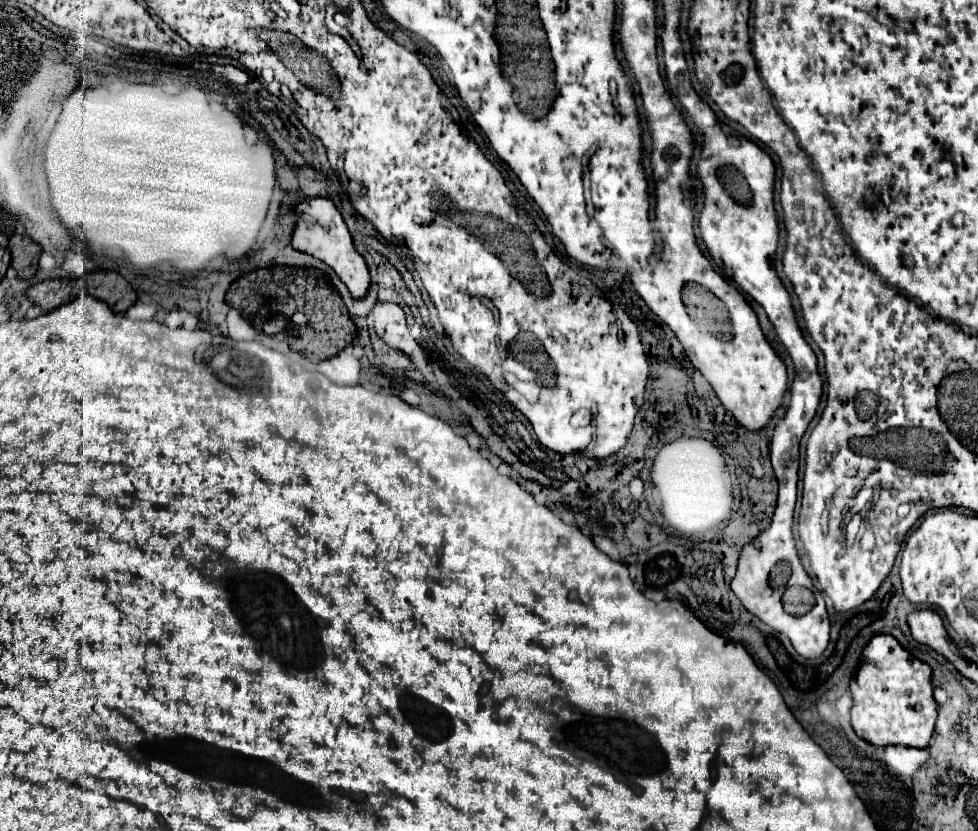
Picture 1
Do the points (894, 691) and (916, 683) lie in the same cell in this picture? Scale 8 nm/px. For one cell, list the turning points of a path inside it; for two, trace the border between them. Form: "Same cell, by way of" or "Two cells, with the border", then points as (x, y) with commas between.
Same cell, by way of (905, 685)

